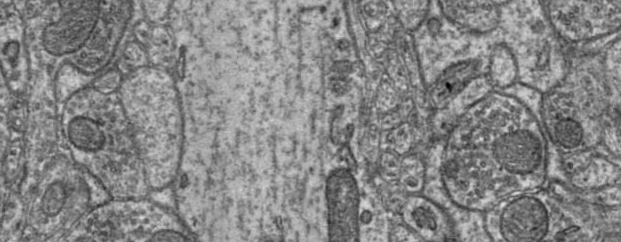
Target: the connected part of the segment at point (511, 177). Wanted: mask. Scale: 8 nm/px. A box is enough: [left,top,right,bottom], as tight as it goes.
[443,91,546,212]

